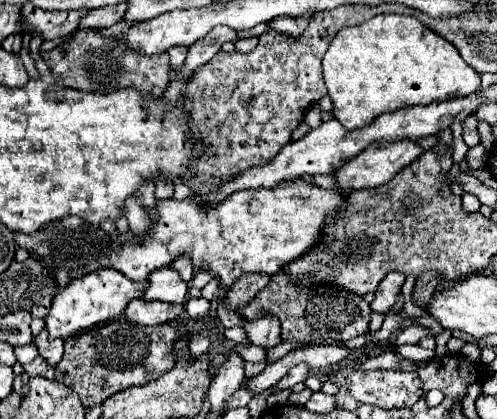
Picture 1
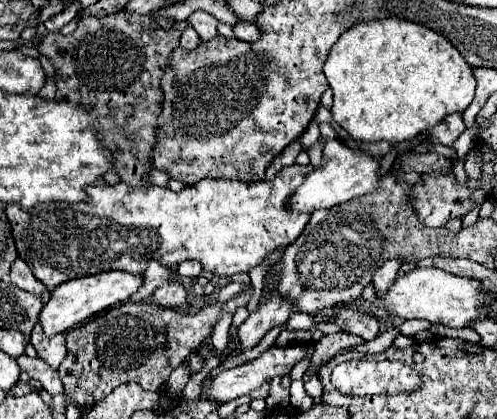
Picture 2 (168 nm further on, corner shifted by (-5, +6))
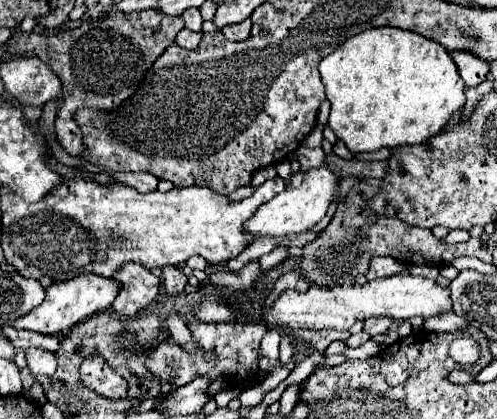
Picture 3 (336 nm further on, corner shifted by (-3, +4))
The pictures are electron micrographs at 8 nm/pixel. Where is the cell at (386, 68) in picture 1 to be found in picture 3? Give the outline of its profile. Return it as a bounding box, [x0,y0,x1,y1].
[319,26,465,154]

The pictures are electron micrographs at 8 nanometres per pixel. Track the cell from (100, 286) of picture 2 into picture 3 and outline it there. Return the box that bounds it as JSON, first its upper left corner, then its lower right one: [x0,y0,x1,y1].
[11,274,119,334]

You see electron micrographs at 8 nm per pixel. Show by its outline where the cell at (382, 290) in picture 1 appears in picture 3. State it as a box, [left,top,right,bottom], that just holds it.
[367,256,405,280]

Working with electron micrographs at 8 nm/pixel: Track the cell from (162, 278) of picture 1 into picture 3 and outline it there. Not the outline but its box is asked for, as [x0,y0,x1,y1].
[111,262,159,318]

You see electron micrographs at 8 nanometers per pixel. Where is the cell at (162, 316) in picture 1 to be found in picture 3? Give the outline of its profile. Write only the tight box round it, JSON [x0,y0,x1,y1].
[163,266,187,296]

